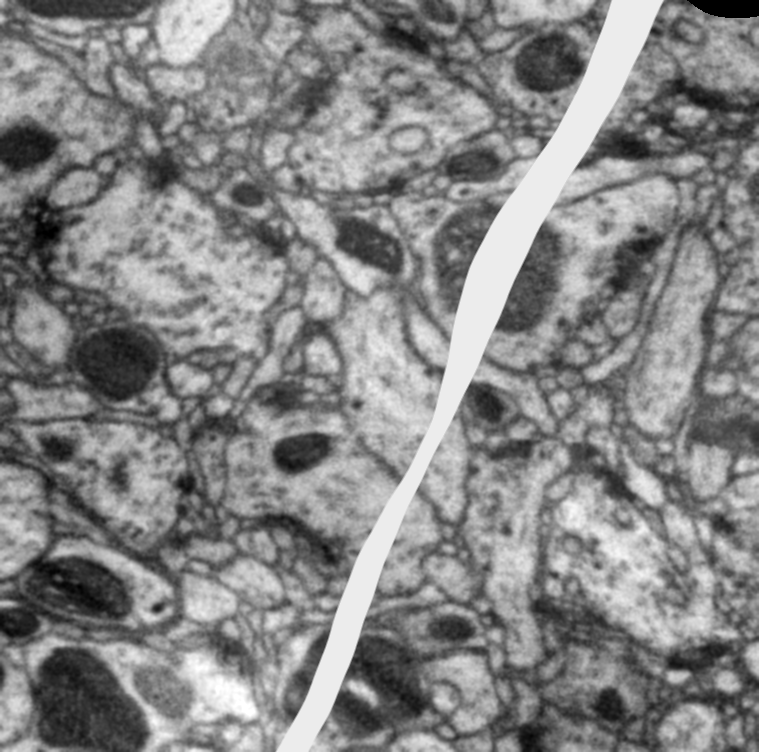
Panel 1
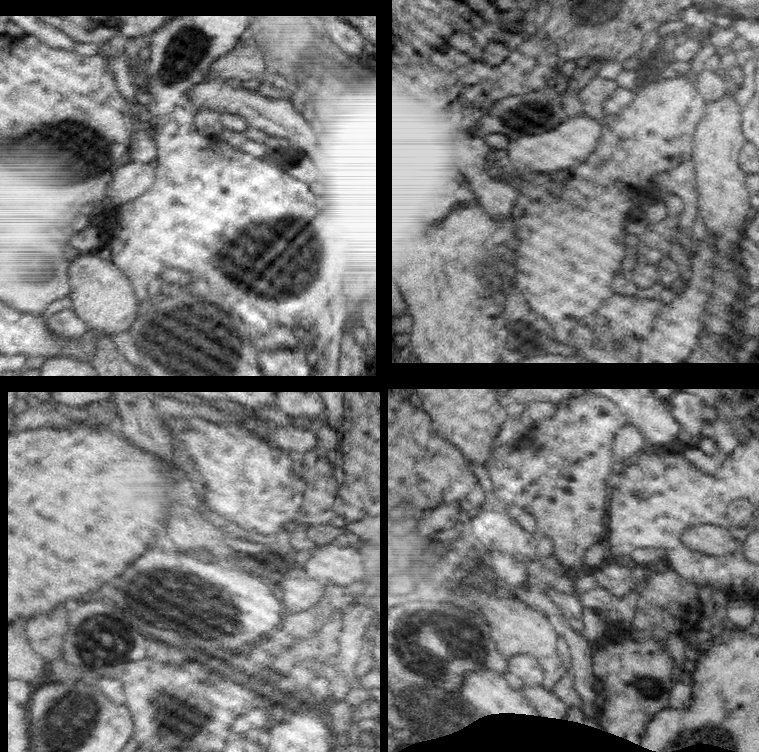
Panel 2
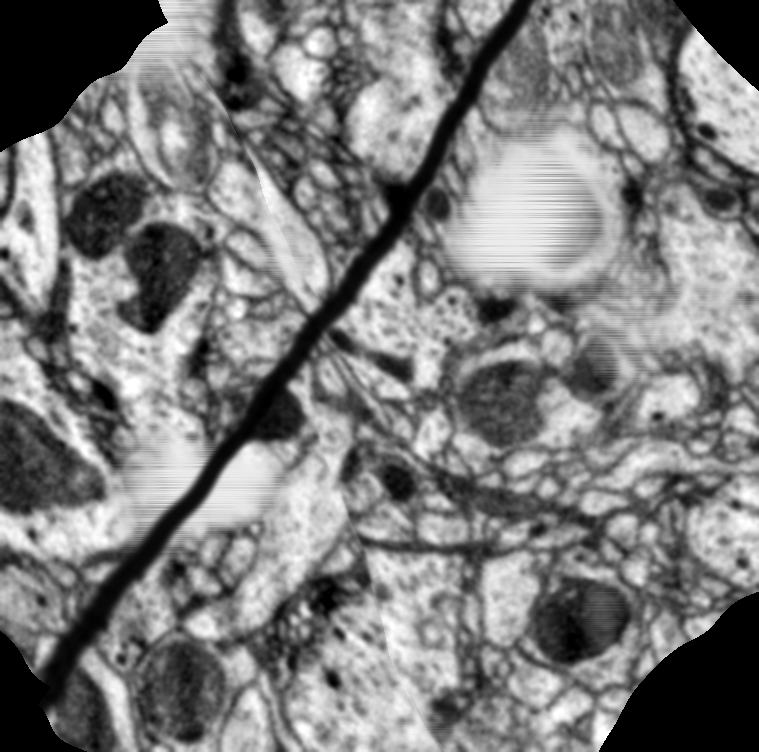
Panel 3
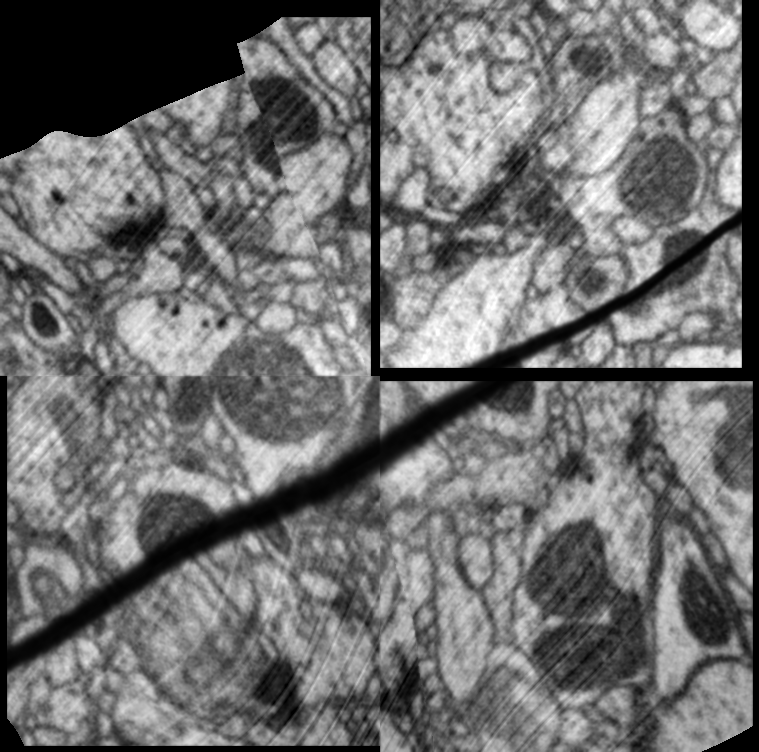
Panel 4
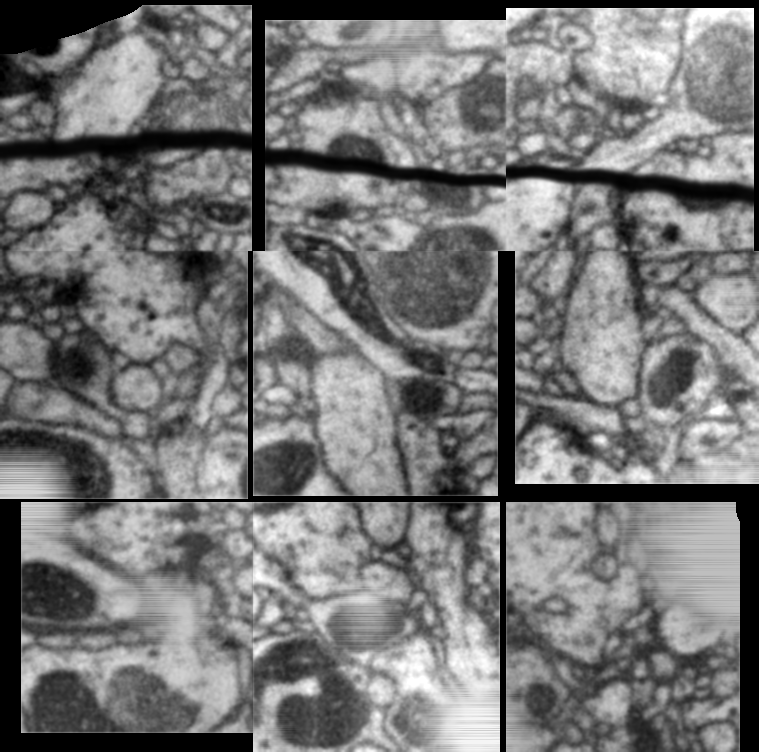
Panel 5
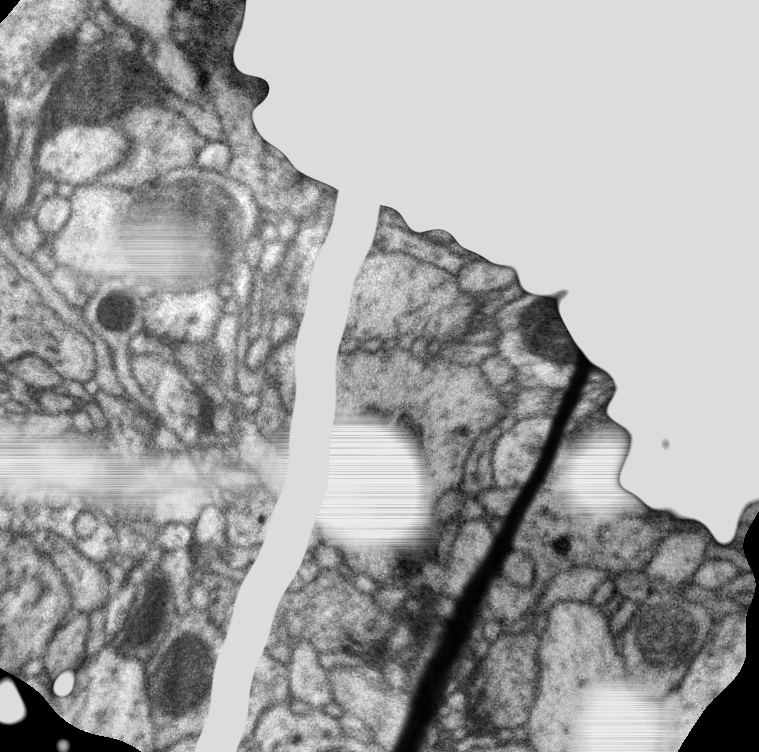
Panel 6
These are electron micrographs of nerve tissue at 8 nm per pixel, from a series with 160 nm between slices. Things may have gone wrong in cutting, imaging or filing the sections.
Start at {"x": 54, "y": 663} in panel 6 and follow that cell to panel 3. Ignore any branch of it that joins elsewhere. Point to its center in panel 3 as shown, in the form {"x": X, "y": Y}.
{"x": 537, "y": 687}

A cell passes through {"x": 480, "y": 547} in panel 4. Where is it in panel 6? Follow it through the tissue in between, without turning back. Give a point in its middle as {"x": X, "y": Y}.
{"x": 481, "y": 276}

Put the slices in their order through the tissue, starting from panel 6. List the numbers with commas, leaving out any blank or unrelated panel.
6, 2, 1, 5, 4, 3

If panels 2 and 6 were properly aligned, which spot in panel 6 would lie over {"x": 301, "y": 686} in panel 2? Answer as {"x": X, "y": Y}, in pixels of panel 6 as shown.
{"x": 181, "y": 26}

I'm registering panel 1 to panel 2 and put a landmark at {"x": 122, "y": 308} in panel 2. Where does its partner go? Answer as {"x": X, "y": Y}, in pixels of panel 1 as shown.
{"x": 51, "y": 327}

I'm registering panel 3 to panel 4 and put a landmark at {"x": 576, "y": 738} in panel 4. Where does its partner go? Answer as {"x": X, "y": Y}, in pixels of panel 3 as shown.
{"x": 108, "y": 106}

